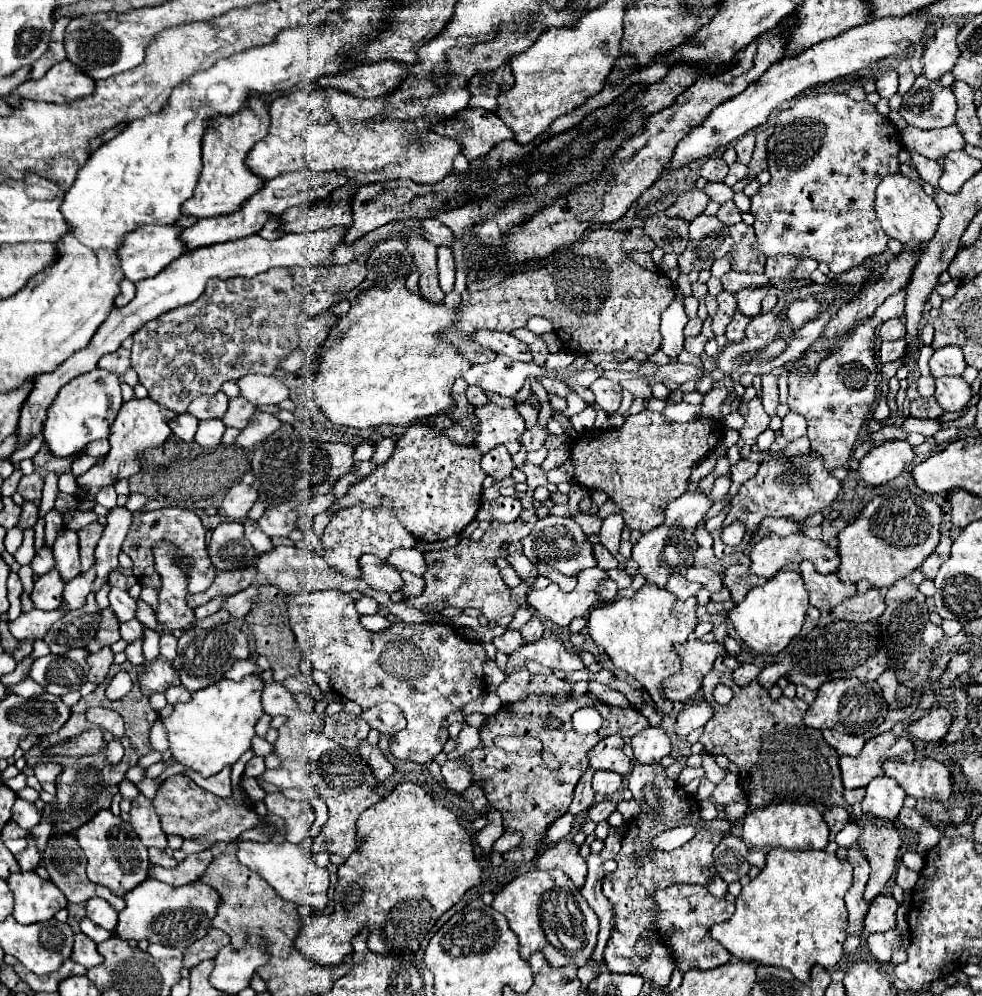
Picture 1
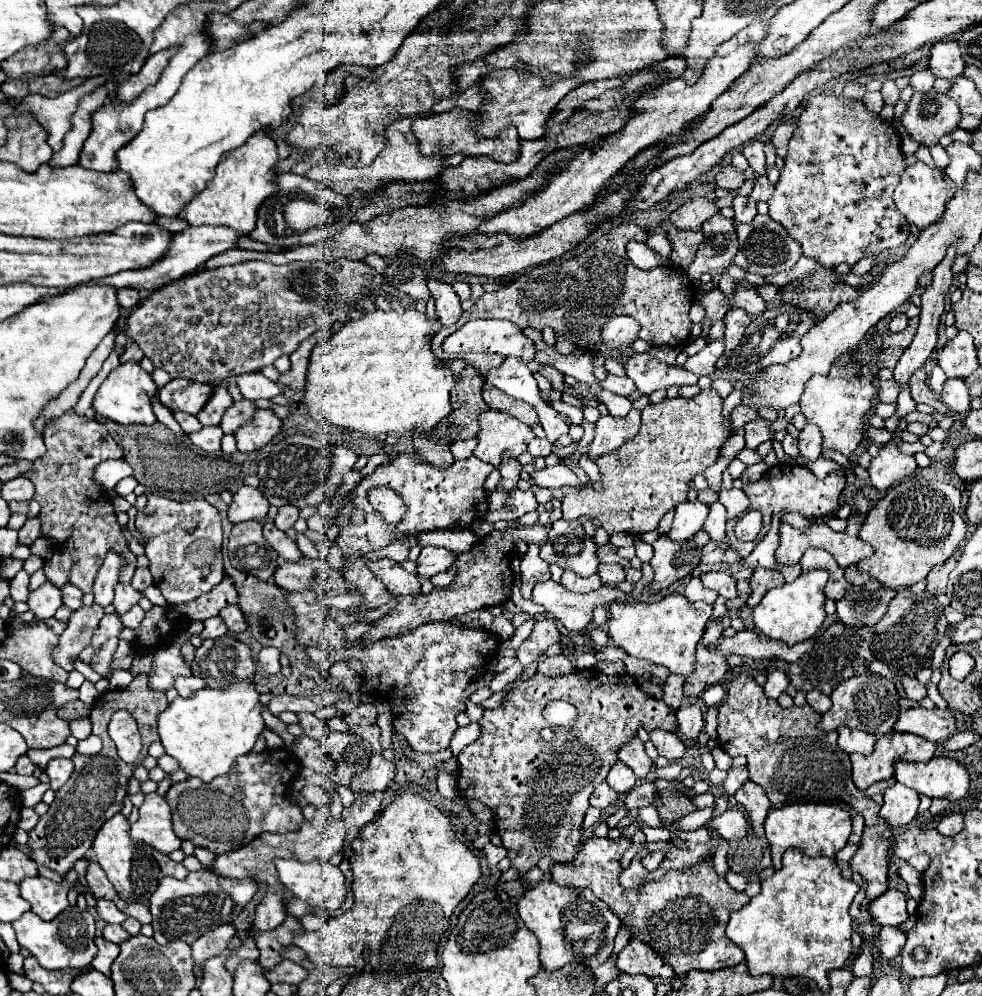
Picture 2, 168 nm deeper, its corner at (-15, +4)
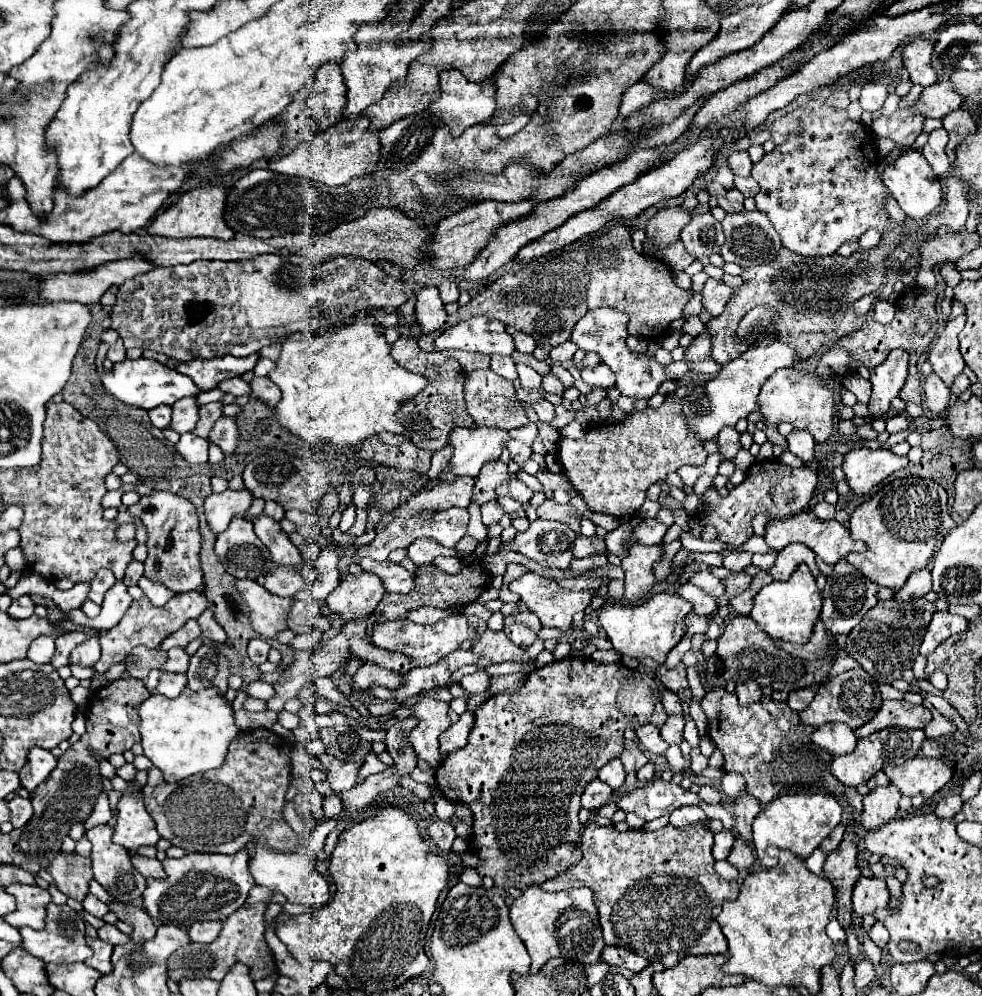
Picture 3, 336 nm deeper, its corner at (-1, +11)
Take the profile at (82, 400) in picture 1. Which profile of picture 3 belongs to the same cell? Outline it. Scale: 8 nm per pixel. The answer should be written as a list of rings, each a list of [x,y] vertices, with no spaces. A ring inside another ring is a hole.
[[[126,358],[126,360],[114,364],[112,370],[104,372],[102,386],[112,398],[120,400],[122,404],[134,406],[134,408],[144,408],[144,410],[150,410],[160,404],[172,406],[178,398],[196,396],[200,392],[194,386],[194,382],[190,378],[186,378],[184,374],[178,374],[172,368],[168,368],[156,360],[148,360],[148,358],[138,358],[138,360]]]

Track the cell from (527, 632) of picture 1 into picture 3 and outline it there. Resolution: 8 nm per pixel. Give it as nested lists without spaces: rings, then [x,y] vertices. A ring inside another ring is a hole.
[[[516,622],[508,624],[508,626],[504,628],[504,634],[506,634],[516,646],[520,646],[520,648],[528,648],[528,646],[536,640],[536,632],[534,632],[530,626],[526,626],[526,624],[516,624]]]

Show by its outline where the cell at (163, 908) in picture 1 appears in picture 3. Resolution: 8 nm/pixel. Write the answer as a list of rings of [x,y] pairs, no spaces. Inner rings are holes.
[[[242,848],[236,854],[186,854],[180,860],[166,858],[164,870],[168,878],[148,880],[148,888],[142,894],[148,916],[156,926],[172,924],[180,928],[190,928],[194,922],[202,920],[226,920],[236,912],[248,892],[254,886],[248,870],[248,850]]]

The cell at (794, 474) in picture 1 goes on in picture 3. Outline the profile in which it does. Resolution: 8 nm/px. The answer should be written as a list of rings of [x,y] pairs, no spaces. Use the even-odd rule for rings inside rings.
[[[764,460],[752,464],[746,474],[746,480],[730,490],[726,498],[720,498],[714,488],[710,488],[702,496],[702,508],[706,522],[710,522],[718,530],[718,540],[738,548],[752,536],[752,518],[758,512],[768,512],[772,518],[788,518],[798,514],[802,508],[808,506],[810,498],[814,496],[818,484],[818,472],[810,468],[792,468],[780,464],[776,460]]]

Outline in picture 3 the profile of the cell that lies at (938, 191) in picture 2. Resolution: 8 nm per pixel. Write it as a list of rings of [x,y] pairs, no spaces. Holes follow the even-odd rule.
[[[908,148],[906,152],[902,152],[892,164],[888,164],[882,172],[882,180],[886,184],[886,188],[890,190],[890,194],[896,198],[898,206],[906,212],[908,218],[912,220],[924,220],[926,216],[930,216],[938,204],[942,202],[942,194],[940,194],[940,180],[934,174],[934,170],[930,170],[930,164],[926,162],[926,158],[922,156],[922,152],[916,152],[912,148]]]

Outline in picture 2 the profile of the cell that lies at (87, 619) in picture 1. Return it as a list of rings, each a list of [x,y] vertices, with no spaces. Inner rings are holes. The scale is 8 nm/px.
[[[82,605],[78,611],[74,611],[68,621],[68,629],[60,635],[60,641],[52,653],[54,663],[60,665],[64,671],[72,671],[72,661],[86,645],[90,645],[90,637],[98,629],[102,617],[104,609],[100,605]]]

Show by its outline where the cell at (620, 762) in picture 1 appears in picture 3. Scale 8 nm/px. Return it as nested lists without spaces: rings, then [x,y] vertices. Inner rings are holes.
[[[640,748],[622,750],[620,760],[622,760],[622,764],[624,764],[624,770],[626,770],[626,772],[636,772],[636,770],[640,770],[640,768],[648,762],[646,754],[644,754]]]

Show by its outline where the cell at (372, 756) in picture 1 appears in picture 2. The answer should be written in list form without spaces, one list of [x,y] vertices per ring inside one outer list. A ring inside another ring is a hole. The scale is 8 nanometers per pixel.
[[[372,755],[368,769],[352,777],[350,789],[354,793],[360,793],[360,791],[368,791],[368,793],[386,791],[386,787],[392,783],[394,775],[396,775],[394,763],[386,761],[382,755]]]

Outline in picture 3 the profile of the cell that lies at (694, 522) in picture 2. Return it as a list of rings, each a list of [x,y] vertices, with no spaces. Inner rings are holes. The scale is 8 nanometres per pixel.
[[[648,518],[642,520],[634,532],[632,532],[632,542],[640,542],[640,544],[658,544],[662,542],[664,534],[668,532],[668,526],[660,524],[656,518]]]

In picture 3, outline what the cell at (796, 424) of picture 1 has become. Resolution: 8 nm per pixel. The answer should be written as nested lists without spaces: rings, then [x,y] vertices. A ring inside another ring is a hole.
[[[794,430],[786,438],[786,442],[788,442],[788,450],[794,456],[798,456],[802,462],[812,460],[812,456],[814,456],[814,438],[812,438],[810,432],[806,432],[806,430]]]

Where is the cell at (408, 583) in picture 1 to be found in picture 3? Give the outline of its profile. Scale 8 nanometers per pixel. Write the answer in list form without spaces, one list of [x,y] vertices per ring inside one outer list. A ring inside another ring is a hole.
[[[438,558],[434,560],[434,566],[446,574],[458,574],[462,568],[462,562],[458,558]]]

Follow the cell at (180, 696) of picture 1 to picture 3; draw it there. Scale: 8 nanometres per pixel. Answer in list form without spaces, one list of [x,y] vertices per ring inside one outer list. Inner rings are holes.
[[[162,672],[160,684],[156,692],[164,694],[166,698],[176,698],[186,688],[186,674],[174,674],[174,672]]]

